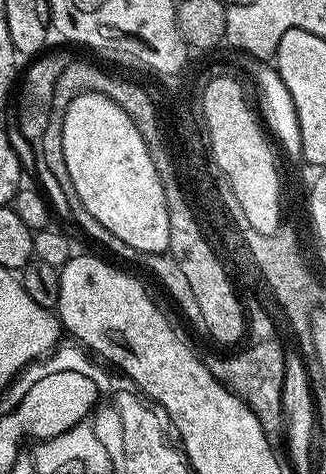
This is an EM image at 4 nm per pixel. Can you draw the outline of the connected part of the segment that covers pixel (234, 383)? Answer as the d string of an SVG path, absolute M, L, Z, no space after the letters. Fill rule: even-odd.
M270 339L259 344L248 344L244 353L235 353L232 357L219 357L210 362L209 368L219 382L226 385L232 393L236 393L247 404L249 411L257 415L257 423L261 423L261 431L272 439L284 436L287 423L286 413L282 409L282 384L285 380L285 350L277 347Z

